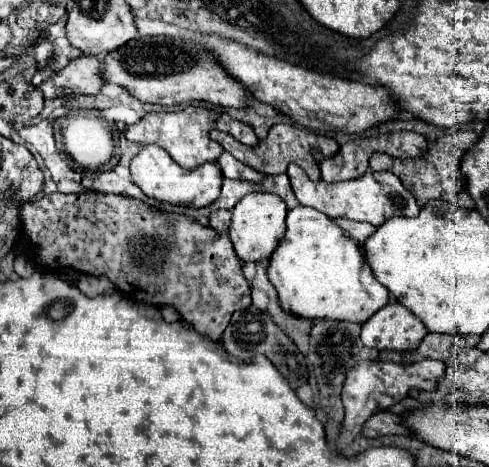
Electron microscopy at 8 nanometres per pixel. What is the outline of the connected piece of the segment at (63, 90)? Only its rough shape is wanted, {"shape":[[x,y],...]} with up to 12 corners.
{"shape":[[92,55],[70,61],[40,85],[46,99],[96,95],[102,63]]}

